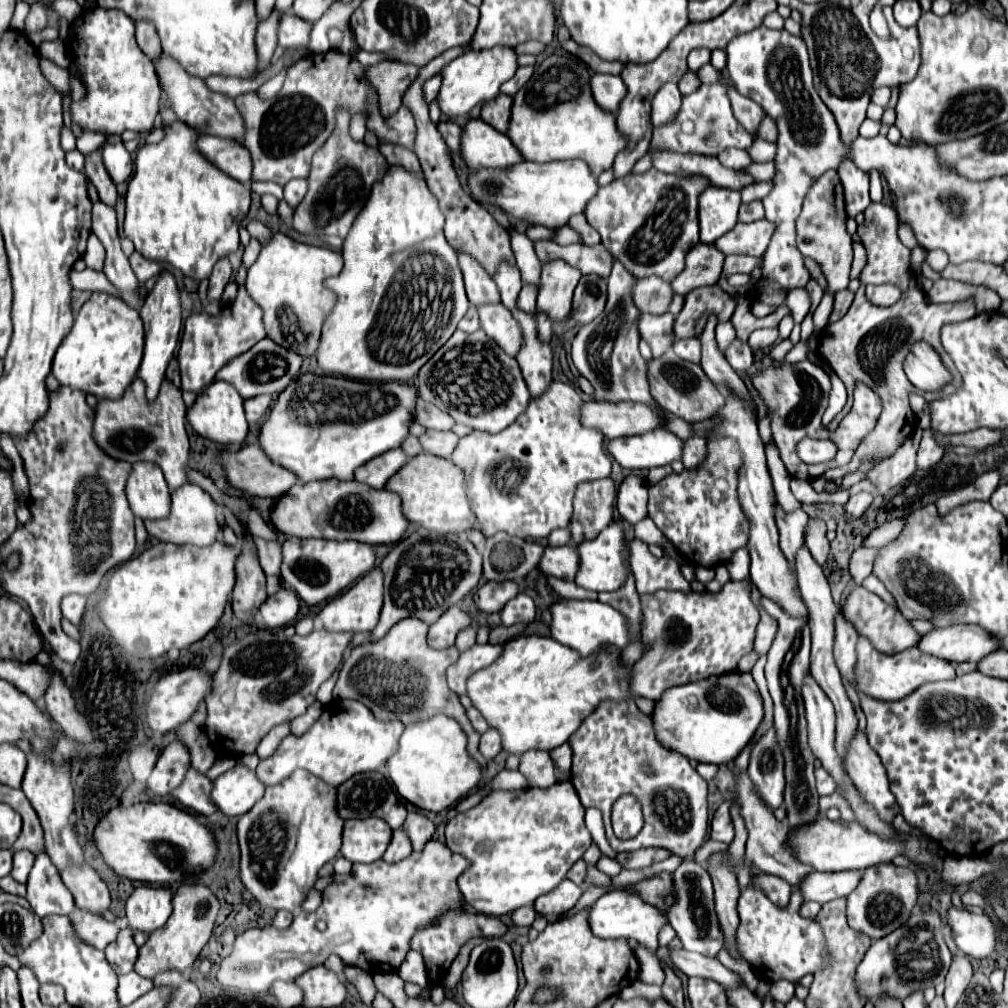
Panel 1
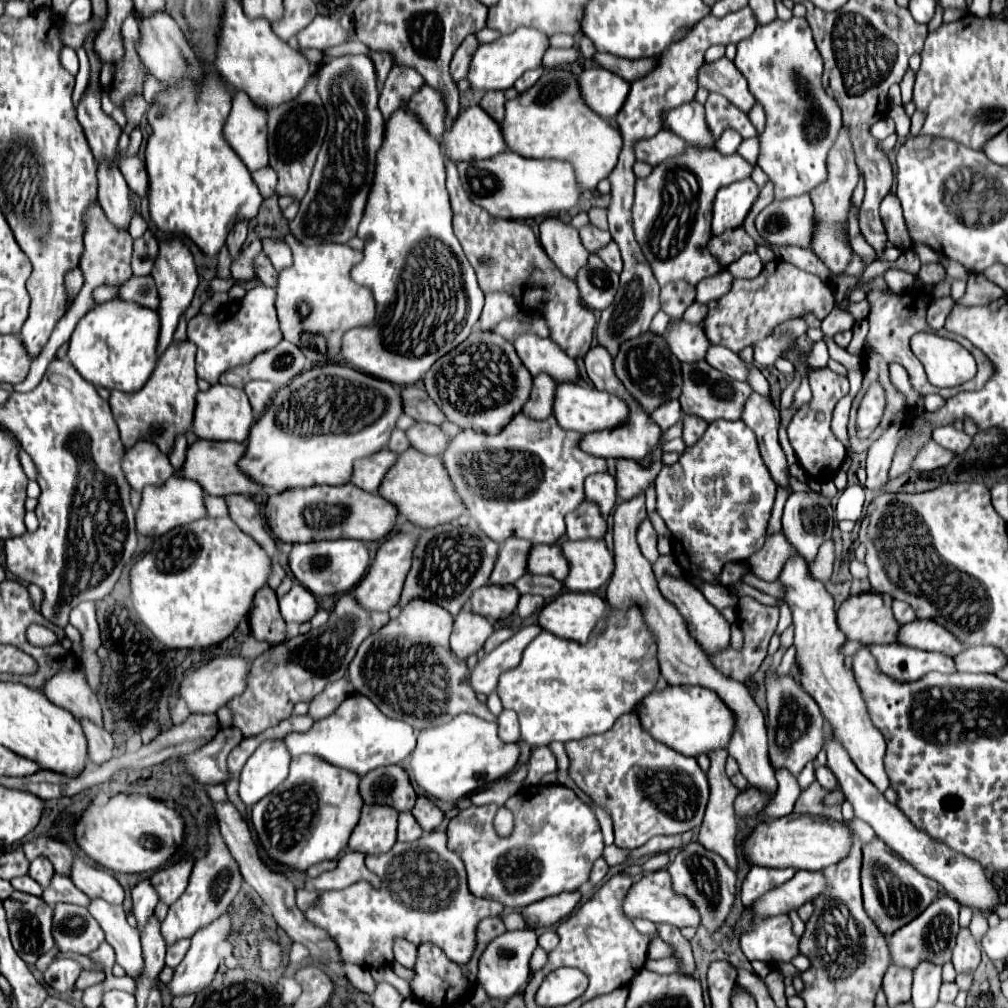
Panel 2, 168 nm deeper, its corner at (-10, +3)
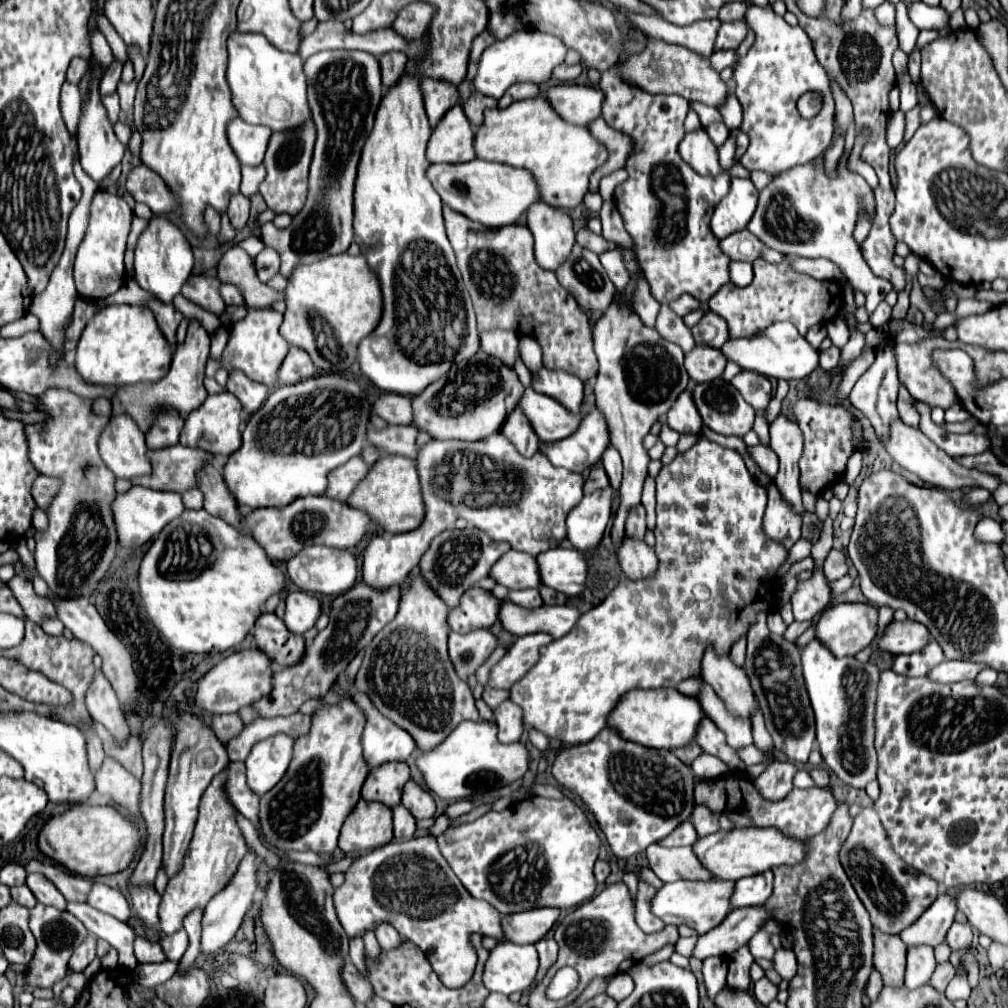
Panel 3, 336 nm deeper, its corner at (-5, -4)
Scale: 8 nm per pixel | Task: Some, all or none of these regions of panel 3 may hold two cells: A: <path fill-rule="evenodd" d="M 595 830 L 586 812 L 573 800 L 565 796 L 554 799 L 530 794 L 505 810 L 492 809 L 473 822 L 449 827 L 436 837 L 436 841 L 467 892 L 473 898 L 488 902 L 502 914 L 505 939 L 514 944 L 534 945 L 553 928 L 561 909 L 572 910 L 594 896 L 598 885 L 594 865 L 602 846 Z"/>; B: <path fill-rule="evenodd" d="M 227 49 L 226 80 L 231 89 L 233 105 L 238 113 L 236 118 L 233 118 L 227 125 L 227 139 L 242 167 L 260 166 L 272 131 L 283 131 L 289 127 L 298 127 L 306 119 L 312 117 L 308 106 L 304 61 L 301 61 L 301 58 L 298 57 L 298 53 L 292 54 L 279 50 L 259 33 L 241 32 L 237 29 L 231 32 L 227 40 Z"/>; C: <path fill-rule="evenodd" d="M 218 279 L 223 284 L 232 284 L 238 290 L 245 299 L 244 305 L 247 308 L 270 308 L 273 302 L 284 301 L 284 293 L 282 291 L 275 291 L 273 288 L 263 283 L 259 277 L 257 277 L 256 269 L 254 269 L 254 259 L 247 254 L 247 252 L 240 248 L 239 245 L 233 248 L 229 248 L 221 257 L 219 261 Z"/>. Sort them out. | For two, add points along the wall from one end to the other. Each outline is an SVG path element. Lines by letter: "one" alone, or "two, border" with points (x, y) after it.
A: two, border (560, 909), (551, 906), (533, 907), (525, 911), (502, 915)
B: two, border (238, 115), (249, 123), (264, 124), (271, 131)
C: one

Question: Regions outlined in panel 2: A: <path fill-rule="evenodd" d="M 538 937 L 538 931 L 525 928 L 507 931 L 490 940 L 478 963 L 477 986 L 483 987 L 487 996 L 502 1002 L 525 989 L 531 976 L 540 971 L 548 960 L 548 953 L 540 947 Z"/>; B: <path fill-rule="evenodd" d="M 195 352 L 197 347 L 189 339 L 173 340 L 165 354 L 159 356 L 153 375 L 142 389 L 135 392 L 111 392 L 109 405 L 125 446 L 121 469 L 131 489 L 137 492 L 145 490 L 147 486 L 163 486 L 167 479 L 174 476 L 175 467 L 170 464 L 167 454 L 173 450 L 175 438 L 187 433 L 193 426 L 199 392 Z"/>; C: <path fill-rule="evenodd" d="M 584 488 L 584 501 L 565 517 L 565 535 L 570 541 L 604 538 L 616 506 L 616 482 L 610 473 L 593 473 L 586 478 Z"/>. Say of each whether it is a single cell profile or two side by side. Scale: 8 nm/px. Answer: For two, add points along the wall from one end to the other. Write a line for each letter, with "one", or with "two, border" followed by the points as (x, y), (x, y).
A: two, border (538, 943), (528, 961), (532, 974)
B: two, border (125, 447), (131, 446), (139, 440), (146, 440), (151, 441), (166, 454)
C: two, border (585, 497), (588, 501), (592, 501), (598, 507), (601, 514), (608, 519)

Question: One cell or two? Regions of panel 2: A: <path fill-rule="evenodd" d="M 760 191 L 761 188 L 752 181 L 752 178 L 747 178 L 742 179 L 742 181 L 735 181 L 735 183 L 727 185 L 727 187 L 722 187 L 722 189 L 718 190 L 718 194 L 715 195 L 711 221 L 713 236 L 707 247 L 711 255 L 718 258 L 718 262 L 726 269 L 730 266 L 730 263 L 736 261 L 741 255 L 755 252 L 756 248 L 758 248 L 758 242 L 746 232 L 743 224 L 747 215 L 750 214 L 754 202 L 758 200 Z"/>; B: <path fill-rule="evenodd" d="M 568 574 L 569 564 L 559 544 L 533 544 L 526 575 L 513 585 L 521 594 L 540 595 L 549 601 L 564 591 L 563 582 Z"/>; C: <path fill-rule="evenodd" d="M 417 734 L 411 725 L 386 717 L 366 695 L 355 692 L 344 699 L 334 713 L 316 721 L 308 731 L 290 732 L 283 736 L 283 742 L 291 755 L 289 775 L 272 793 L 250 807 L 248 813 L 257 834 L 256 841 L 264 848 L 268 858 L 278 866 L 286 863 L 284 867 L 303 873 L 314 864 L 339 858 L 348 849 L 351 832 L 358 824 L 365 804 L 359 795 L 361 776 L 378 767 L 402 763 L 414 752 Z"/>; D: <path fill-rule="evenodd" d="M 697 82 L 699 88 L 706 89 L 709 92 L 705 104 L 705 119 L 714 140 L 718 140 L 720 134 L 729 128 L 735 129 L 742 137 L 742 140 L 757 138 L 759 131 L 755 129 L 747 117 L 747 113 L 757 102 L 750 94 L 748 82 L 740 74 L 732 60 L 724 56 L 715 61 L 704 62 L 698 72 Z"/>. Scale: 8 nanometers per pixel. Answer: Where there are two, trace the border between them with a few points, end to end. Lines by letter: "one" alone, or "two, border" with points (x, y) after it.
A: two, border (742, 226), (729, 228), (713, 236)
B: two, border (526, 572), (535, 575), (550, 575), (562, 582)
C: two, border (291, 758), (303, 753), (314, 754), (335, 766), (341, 766), (360, 776)
D: two, border (709, 92), (718, 92), (746, 113)

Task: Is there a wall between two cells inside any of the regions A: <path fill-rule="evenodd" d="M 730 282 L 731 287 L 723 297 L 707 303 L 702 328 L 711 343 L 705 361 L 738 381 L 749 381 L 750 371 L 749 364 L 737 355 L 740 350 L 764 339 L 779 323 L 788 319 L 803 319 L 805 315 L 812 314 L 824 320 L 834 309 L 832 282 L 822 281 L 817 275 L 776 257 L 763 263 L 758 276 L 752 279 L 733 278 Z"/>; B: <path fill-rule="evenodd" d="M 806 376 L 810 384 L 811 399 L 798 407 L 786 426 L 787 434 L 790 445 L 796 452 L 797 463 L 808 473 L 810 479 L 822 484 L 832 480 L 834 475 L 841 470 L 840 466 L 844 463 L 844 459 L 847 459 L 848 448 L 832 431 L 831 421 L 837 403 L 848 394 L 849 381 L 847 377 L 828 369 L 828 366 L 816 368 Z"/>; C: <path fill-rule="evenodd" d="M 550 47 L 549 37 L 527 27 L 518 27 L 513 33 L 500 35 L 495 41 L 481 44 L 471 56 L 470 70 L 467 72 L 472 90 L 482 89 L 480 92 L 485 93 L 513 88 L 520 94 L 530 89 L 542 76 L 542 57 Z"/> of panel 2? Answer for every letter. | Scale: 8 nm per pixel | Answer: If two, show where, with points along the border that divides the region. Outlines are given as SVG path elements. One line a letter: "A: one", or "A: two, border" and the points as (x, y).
A: two, border (711, 346), (720, 344), (736, 353)
B: one
C: two, border (541, 66), (528, 69), (512, 85), (513, 87)

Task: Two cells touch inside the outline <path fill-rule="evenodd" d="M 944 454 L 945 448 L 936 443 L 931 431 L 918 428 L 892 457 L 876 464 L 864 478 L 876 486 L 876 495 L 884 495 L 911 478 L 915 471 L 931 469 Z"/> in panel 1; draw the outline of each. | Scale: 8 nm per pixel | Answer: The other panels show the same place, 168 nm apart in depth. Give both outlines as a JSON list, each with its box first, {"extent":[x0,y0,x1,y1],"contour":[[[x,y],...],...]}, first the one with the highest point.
[{"extent":[865,429,923,495],"contour":[[[917,429],[904,441],[892,457],[876,464],[872,470],[865,473],[865,479],[876,486],[876,495],[884,495],[885,492],[895,488],[898,484],[912,477],[917,471],[916,453],[923,436],[923,429]]]},{"extent":[916,429,945,470],"contour":[[[929,429],[923,431],[921,442],[916,453],[916,468],[917,470],[929,470],[932,466],[940,462],[945,454],[945,448],[936,443],[934,435]]]}]

